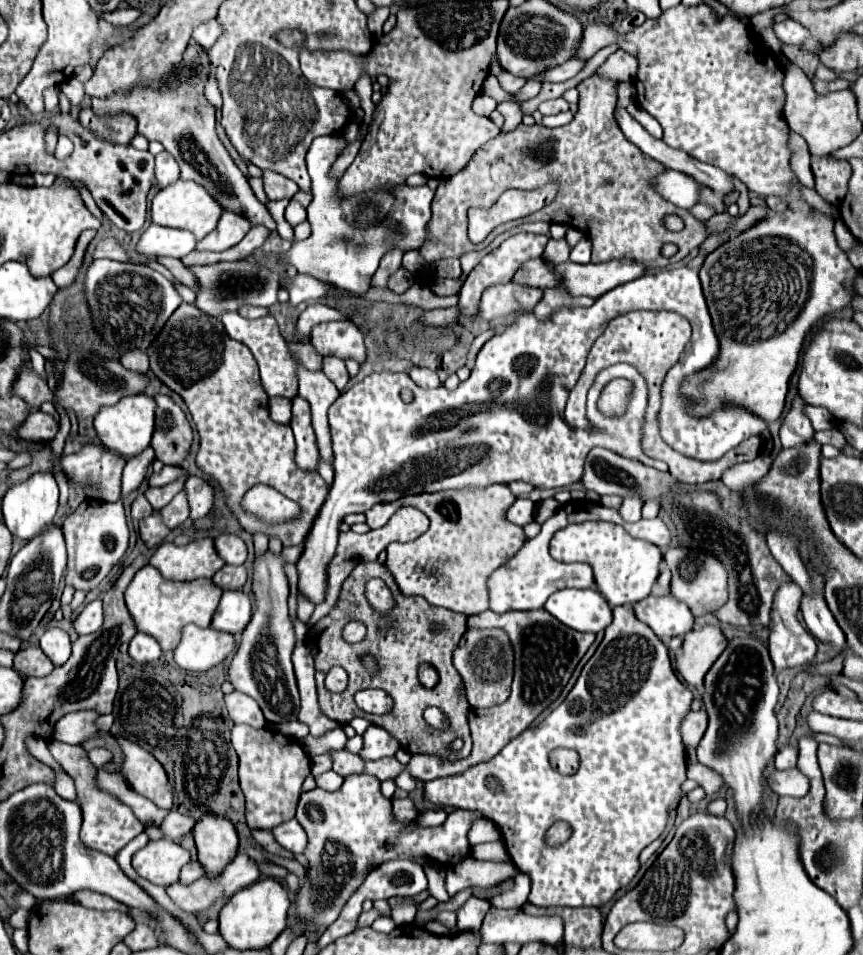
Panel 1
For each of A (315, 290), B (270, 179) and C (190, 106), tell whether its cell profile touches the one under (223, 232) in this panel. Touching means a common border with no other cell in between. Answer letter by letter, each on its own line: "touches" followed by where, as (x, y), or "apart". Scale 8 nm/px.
A: apart
B: apart
C: touches (240, 214)

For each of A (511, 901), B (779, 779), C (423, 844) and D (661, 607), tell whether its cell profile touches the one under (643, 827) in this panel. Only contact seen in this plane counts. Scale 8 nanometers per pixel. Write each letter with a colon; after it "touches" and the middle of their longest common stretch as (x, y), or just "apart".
A: touches (530, 883)
B: apart
C: touches (471, 810)
D: touches (644, 622)

